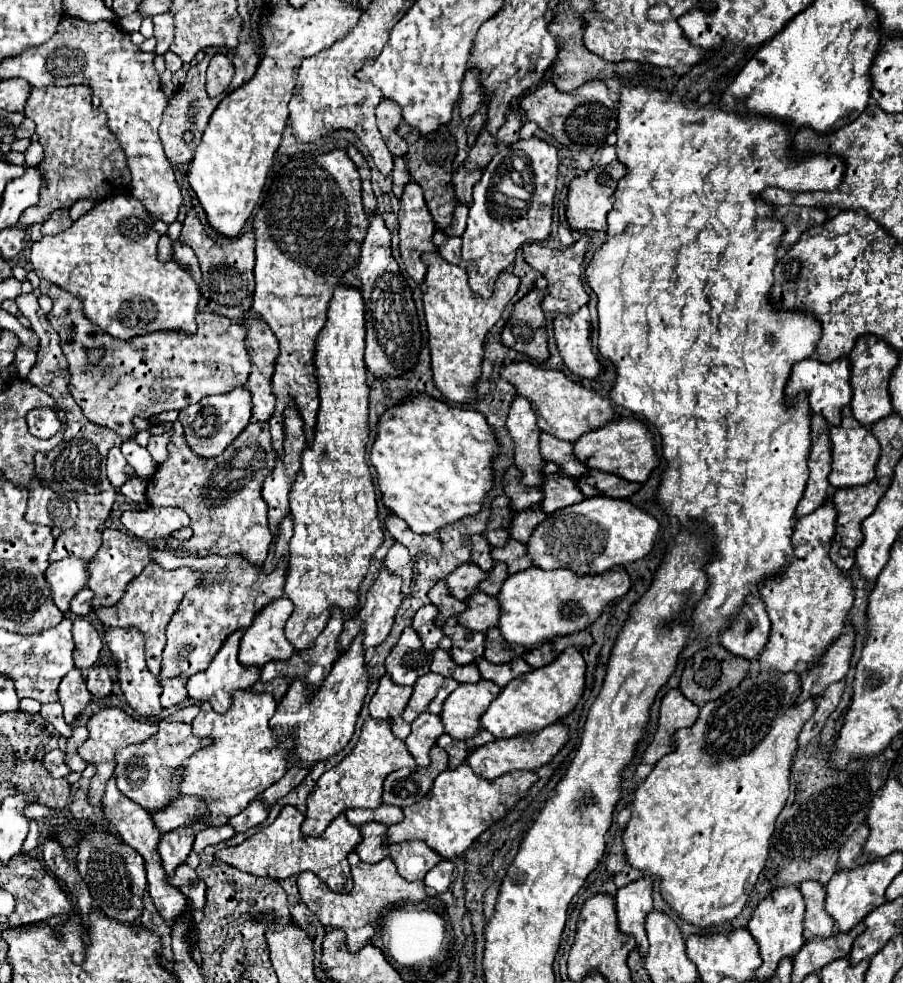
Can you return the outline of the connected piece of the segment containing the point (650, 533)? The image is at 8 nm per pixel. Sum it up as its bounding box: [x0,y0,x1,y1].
[527,496,659,574]

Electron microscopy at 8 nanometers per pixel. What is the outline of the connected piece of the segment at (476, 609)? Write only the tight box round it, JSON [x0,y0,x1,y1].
[459,592,499,632]

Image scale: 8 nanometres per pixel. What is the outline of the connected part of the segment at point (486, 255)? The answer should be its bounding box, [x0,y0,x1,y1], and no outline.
[461,138,557,298]

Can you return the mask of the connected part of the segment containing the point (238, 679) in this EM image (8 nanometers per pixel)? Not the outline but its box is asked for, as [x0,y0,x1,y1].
[189,630,261,714]

